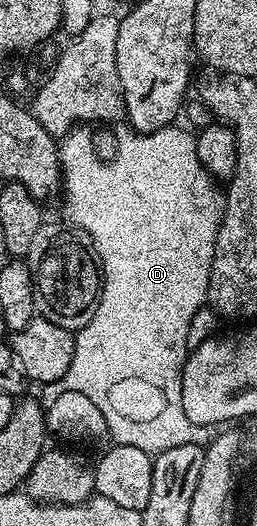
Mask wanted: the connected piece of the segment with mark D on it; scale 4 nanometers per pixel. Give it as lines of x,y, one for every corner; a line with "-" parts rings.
86,125
74,127
61,140
58,148
58,162
62,172
60,191
61,194
66,194
66,211
70,214
69,222
82,231
86,231
88,237
92,237
94,254
98,256
102,272
102,294
98,297
98,307
92,313
92,321
88,321
88,325
81,327
75,334
72,365
68,365
68,373
64,373
60,387
63,391
75,391
84,393
84,397
92,397
96,409
104,413
109,438
111,440
114,438
115,444
136,445
136,449
144,449
152,457
160,454
164,449
176,449
176,445
192,445
193,443
205,445
212,438
210,427
201,427
188,421
184,413
182,367
186,364
188,354
188,325
208,299
214,246
218,236
218,227
222,224
224,191
200,161
200,153
196,153
195,136
189,135
184,128
178,126
161,127
159,131
149,133
139,133
126,125
119,126
118,144
114,147
114,156
107,163
98,156
98,151
94,148
94,139
90,136
89,129
91,128

